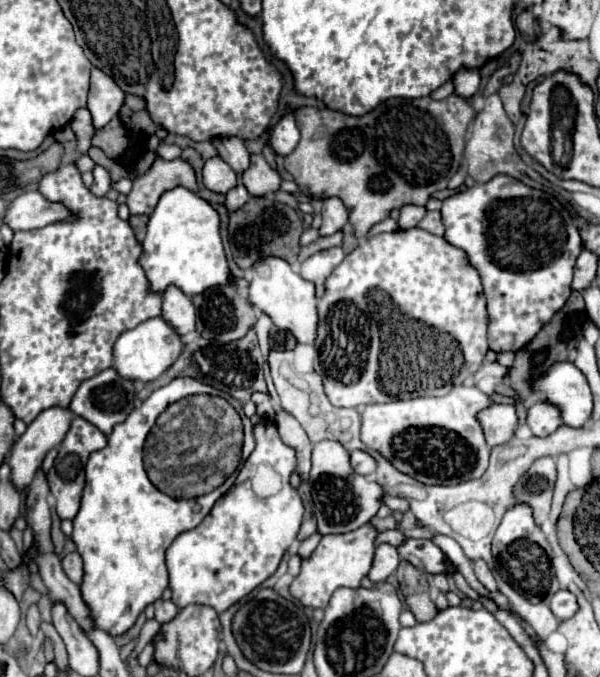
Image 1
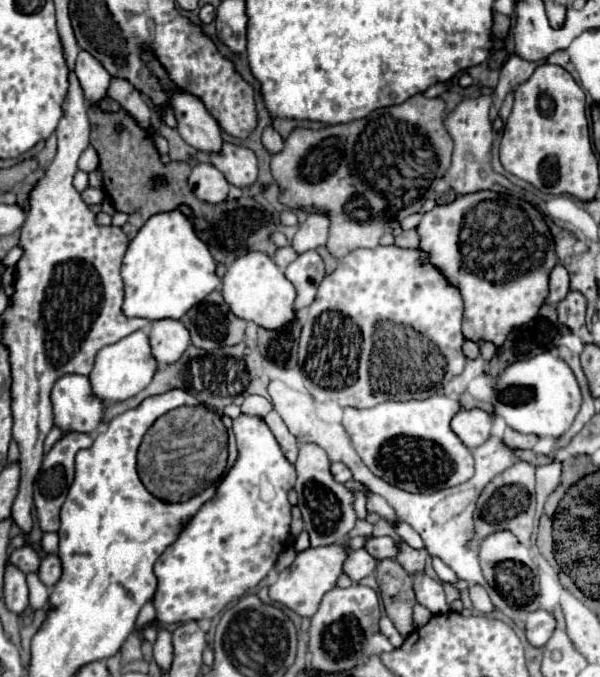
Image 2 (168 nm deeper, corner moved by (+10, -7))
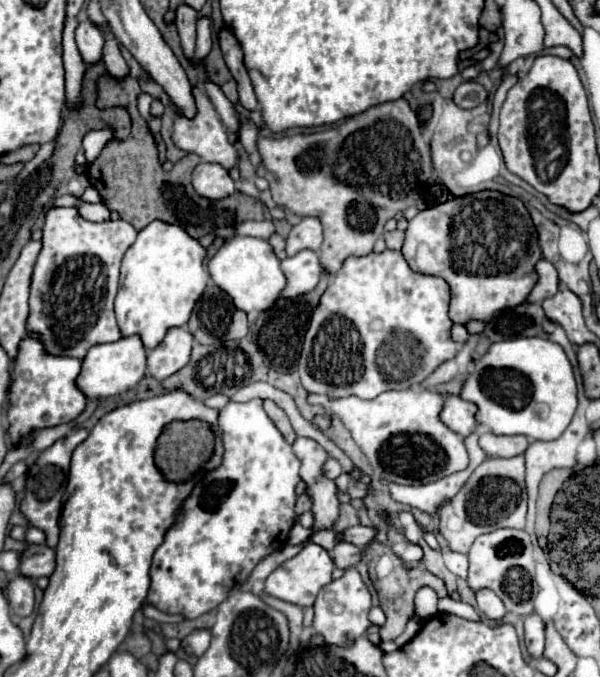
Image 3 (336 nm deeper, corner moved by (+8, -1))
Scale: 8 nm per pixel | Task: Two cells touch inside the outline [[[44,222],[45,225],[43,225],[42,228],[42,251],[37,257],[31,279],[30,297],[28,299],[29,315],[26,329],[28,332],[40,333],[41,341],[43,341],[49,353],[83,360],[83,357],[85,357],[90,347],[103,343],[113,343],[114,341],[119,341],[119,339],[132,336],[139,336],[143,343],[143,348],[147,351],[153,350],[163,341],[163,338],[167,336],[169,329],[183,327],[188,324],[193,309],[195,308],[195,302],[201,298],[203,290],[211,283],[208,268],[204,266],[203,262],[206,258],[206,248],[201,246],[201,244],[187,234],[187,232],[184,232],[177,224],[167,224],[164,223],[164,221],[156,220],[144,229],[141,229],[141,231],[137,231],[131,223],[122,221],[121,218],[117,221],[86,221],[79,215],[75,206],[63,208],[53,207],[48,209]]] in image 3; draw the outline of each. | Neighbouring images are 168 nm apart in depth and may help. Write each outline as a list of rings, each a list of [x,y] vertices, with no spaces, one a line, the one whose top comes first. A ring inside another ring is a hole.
[[[75,206],[48,209],[44,222],[42,251],[37,257],[31,279],[26,329],[40,333],[47,352],[83,360],[90,347],[122,339],[114,313],[114,300],[118,293],[123,256],[136,241],[138,231],[121,218],[117,221],[86,221]]]
[[[156,220],[138,231],[136,241],[123,256],[118,293],[114,300],[114,313],[121,337],[139,336],[143,348],[148,351],[155,349],[163,341],[169,329],[186,326],[195,308],[195,302],[211,283],[208,268],[203,262],[205,255],[206,248],[177,224]]]

